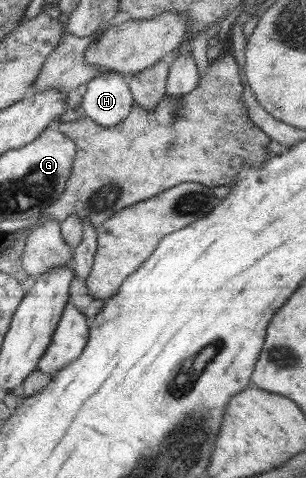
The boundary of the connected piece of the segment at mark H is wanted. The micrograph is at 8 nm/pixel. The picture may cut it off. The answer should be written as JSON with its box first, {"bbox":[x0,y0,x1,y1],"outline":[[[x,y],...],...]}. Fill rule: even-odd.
{"bbox":[77,71,134,127],"outline":[[[116,71],[99,73],[86,83],[86,92],[77,97],[84,116],[103,127],[121,123],[132,110],[134,99],[127,77]]]}

